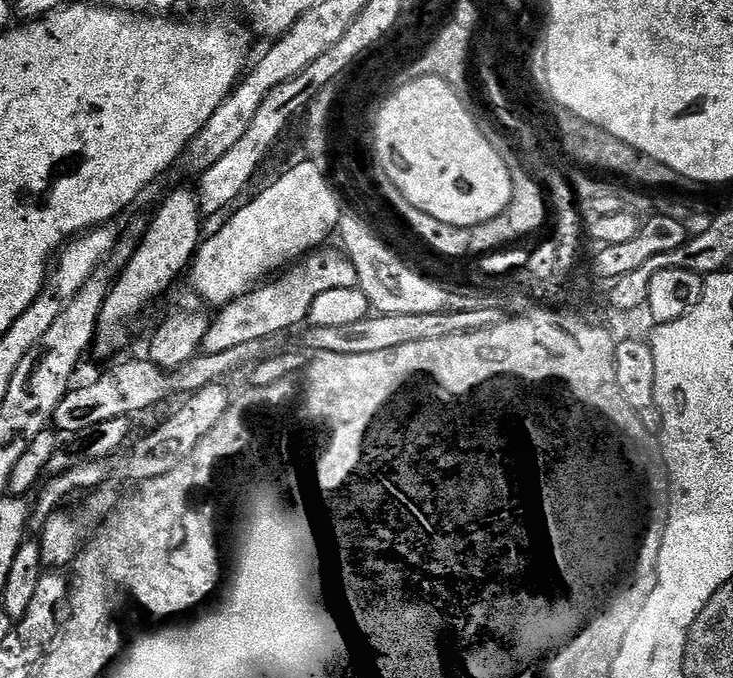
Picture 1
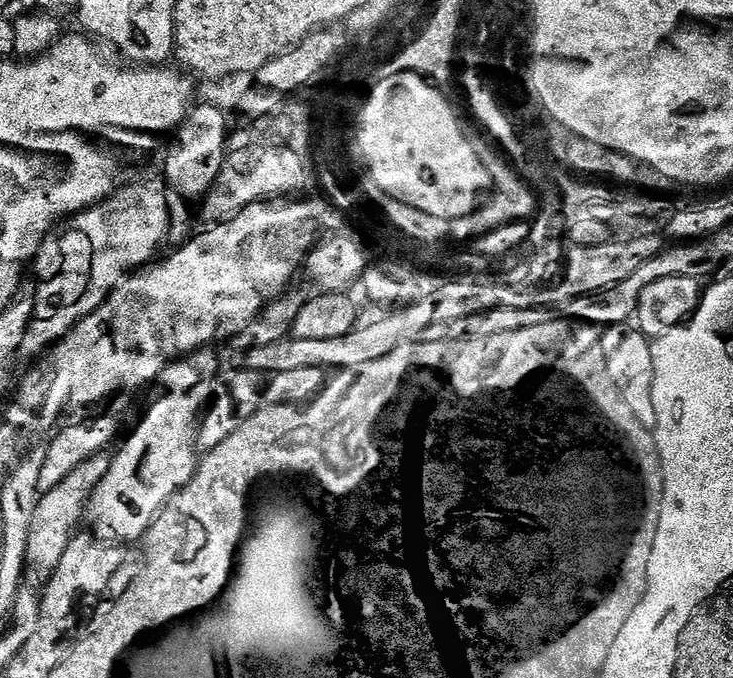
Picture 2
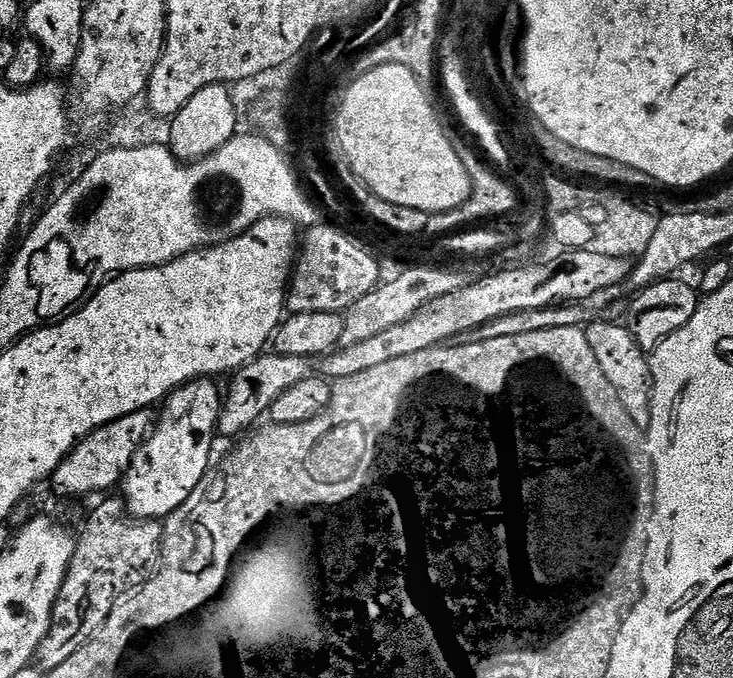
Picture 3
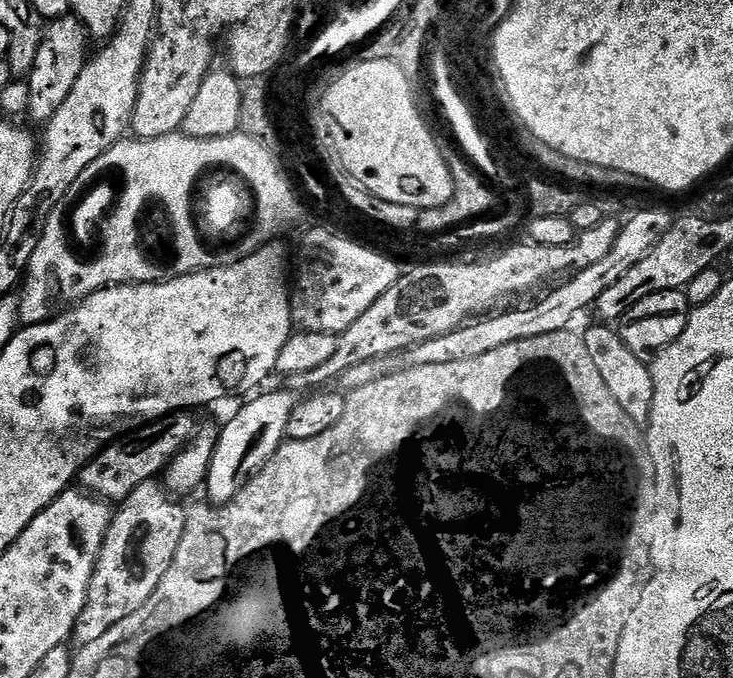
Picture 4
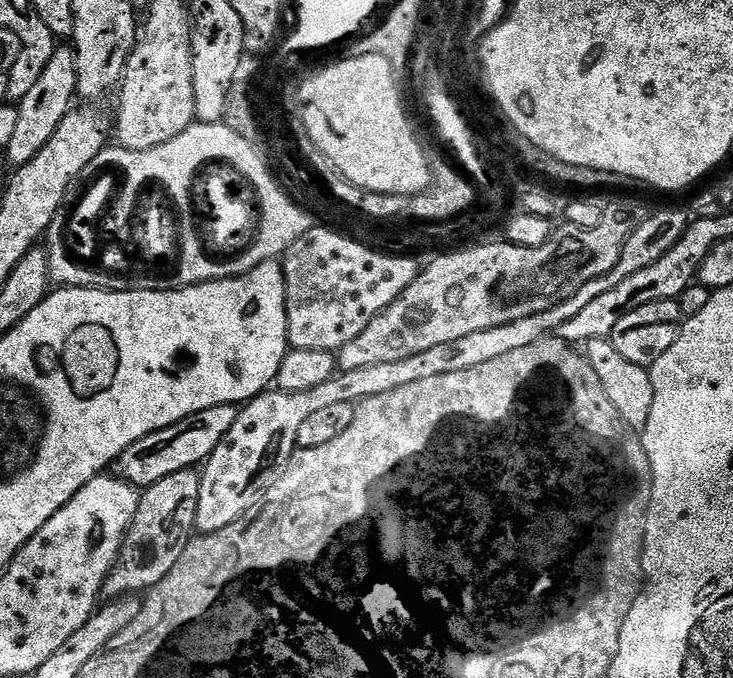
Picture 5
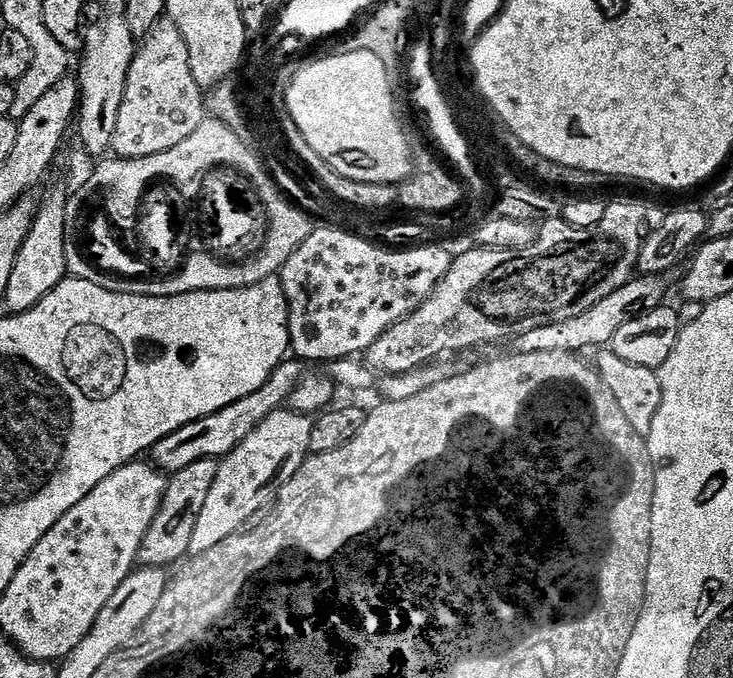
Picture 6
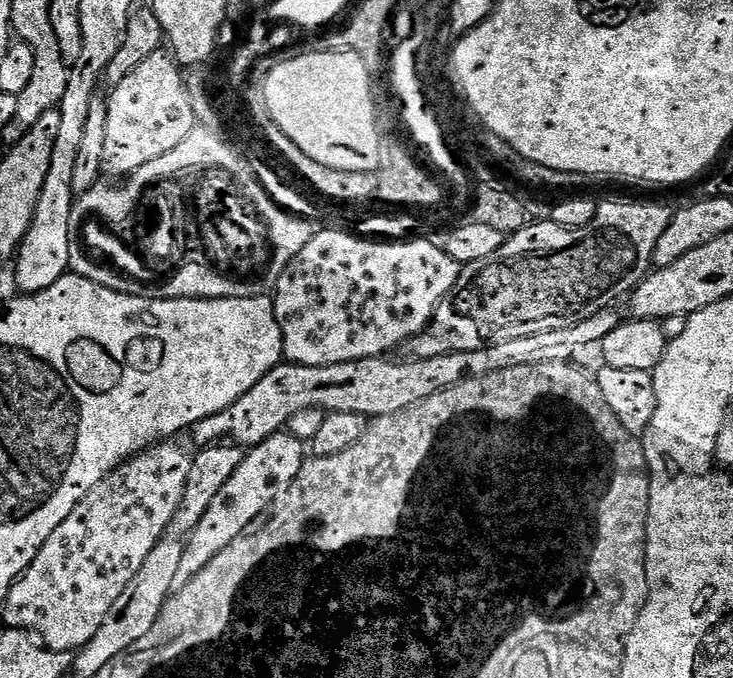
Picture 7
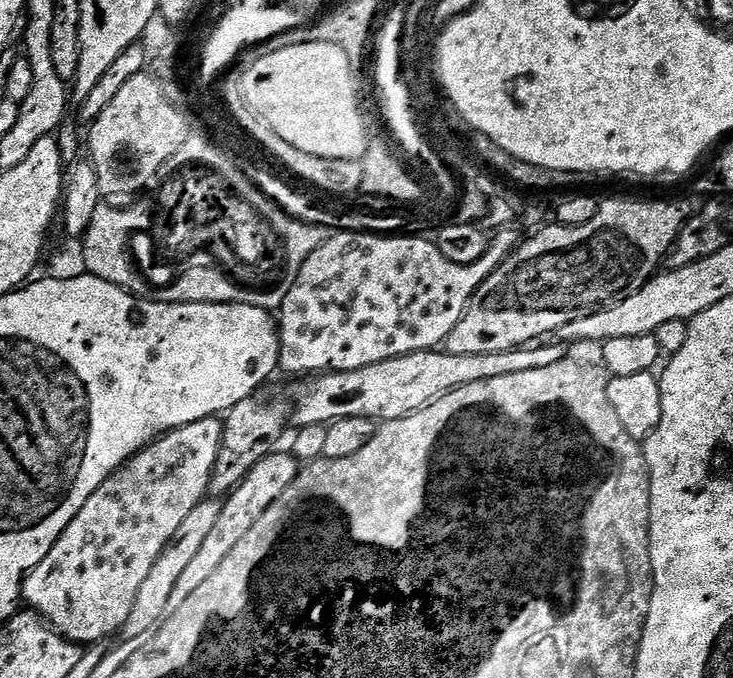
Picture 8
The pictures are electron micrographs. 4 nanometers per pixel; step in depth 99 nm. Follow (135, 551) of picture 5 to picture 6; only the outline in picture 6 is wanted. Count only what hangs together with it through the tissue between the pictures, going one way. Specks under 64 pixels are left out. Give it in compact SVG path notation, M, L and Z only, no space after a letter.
M199 459L185 469L171 473L164 497L156 517L142 538L142 546L138 557L141 565L149 568L164 568L175 560L183 561L189 555L190 538L194 534L194 525L198 523L198 515L202 512L203 503L213 485L217 474L218 462L212 459Z

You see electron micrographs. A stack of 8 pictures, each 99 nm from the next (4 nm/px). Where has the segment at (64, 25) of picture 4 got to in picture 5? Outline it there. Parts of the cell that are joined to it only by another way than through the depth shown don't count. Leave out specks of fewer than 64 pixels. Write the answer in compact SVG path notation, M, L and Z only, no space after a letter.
M57 47L54 58L46 65L42 78L31 88L30 94L18 102L18 127L14 138L10 138L6 155L12 166L30 162L48 142L54 138L54 130L62 126L62 118L73 111L72 99L77 99L78 70L76 69L76 54L71 47Z

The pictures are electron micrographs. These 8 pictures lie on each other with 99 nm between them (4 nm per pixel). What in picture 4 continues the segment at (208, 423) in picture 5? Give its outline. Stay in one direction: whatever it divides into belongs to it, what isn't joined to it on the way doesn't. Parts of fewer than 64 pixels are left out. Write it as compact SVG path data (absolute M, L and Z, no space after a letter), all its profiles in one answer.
M188 410L174 412L171 416L145 422L135 430L117 436L109 444L105 444L80 472L79 487L105 502L119 502L134 494L134 490L138 490L142 482L157 479L168 463L196 435L198 420L192 416L195 415Z

